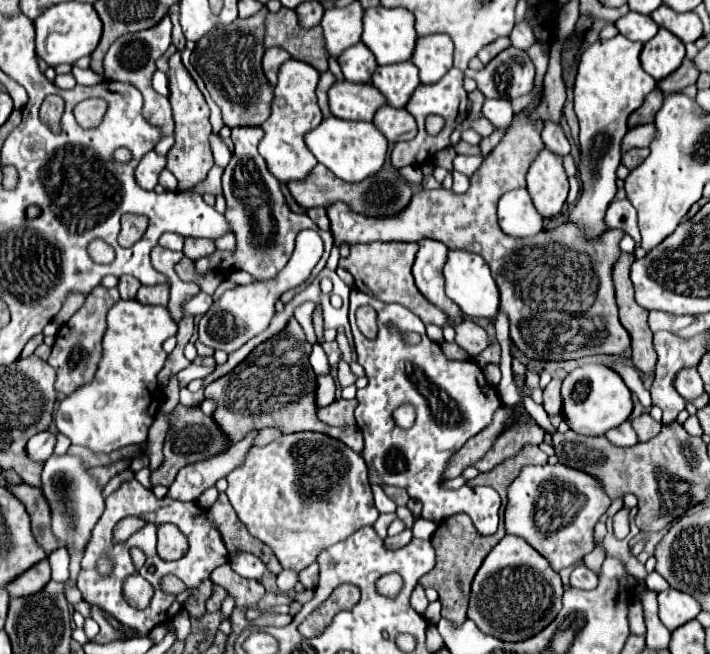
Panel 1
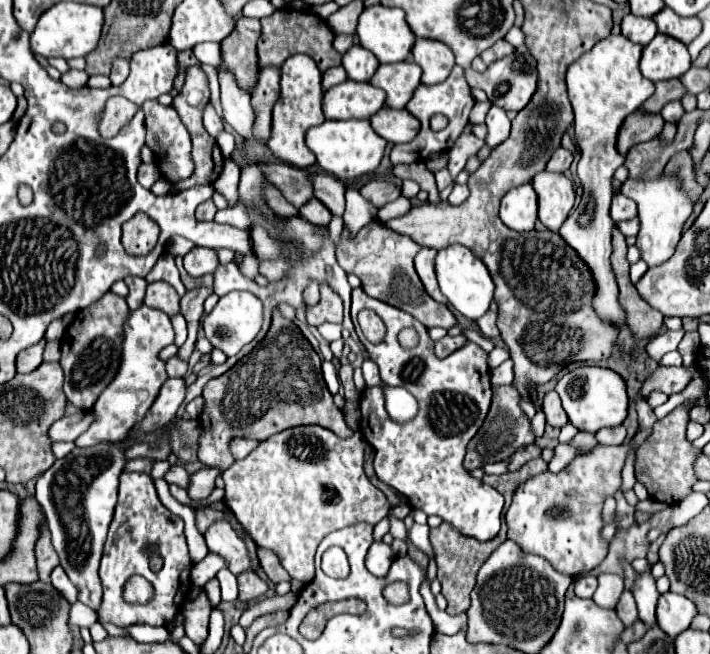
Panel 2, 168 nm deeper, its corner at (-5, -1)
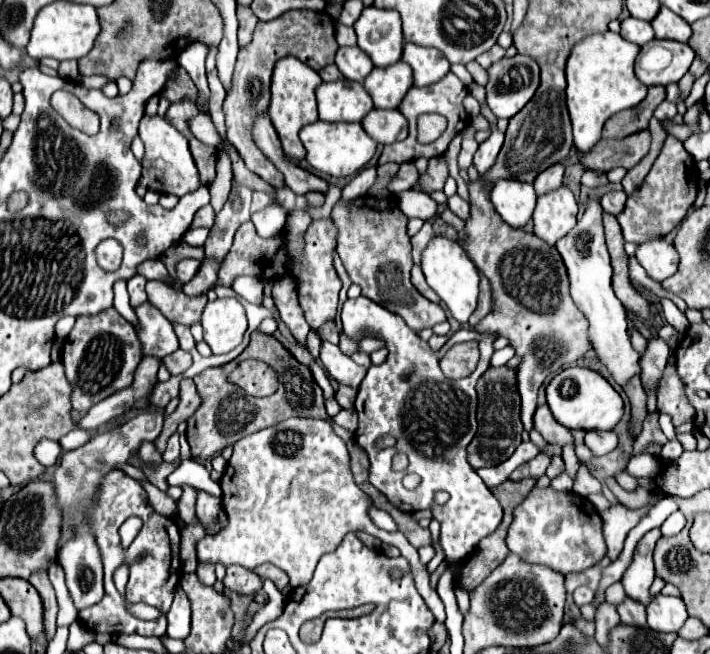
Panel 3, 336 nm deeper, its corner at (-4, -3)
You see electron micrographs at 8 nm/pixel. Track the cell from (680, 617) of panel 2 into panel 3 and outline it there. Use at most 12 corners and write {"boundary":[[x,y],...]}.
{"boundary":[[658,594],[646,606],[648,626],[678,632],[688,618],[682,598]]}

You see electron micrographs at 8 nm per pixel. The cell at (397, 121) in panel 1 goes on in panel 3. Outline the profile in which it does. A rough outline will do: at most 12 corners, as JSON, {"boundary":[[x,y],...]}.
{"boundary":[[370,110],[362,128],[378,144],[408,136],[398,110]]}

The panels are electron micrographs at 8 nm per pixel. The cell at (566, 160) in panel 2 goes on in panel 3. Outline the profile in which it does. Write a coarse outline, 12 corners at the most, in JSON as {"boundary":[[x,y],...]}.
{"boundary":[[554,164],[534,180],[536,196],[562,186],[564,166]]}

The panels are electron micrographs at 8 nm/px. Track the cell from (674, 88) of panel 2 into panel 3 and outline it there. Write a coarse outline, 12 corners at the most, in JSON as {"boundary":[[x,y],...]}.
{"boundary":[[664,86],[630,110],[608,118],[602,138],[626,138],[646,130],[654,108],[666,98]]}

